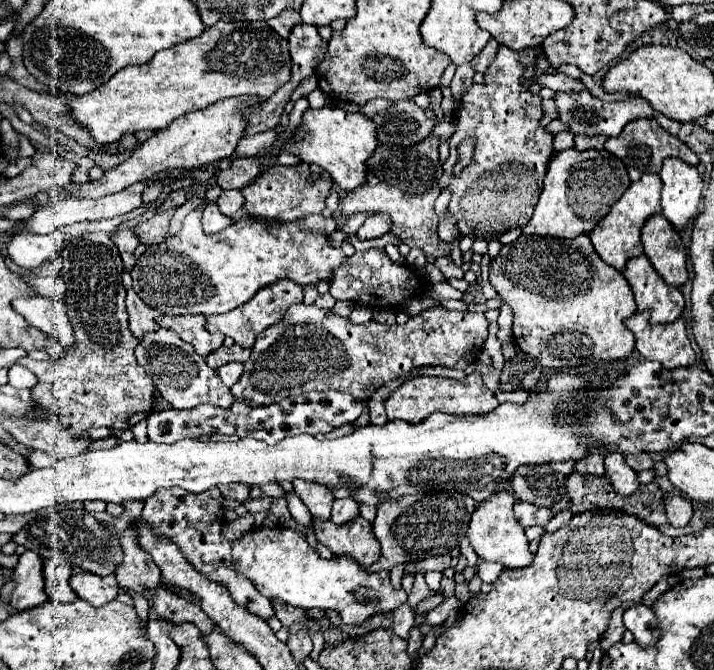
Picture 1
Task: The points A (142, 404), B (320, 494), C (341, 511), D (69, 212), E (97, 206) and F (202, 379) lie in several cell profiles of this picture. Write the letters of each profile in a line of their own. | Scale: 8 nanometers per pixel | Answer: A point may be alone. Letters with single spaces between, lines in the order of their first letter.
A
B
C
D E
F

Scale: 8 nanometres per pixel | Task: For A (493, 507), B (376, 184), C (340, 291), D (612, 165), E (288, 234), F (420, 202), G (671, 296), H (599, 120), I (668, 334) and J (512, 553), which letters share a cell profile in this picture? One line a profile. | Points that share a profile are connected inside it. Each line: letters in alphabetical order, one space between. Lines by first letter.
A J
B F
C
D
E
G
H
I

